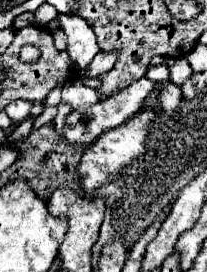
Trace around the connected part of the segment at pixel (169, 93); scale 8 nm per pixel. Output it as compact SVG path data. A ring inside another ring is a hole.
M168 80L168 84L160 90L160 106L166 114L174 114L180 108L182 102L182 90Z

